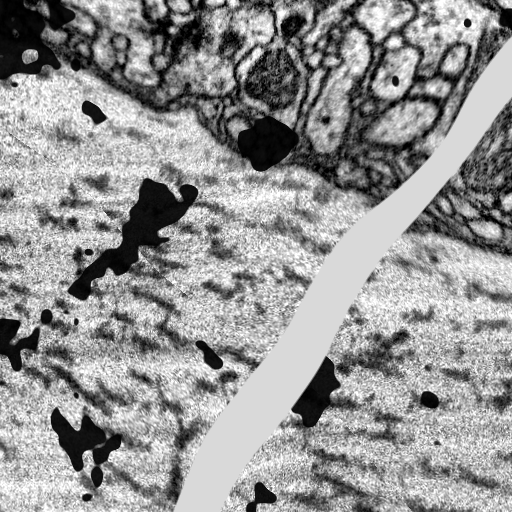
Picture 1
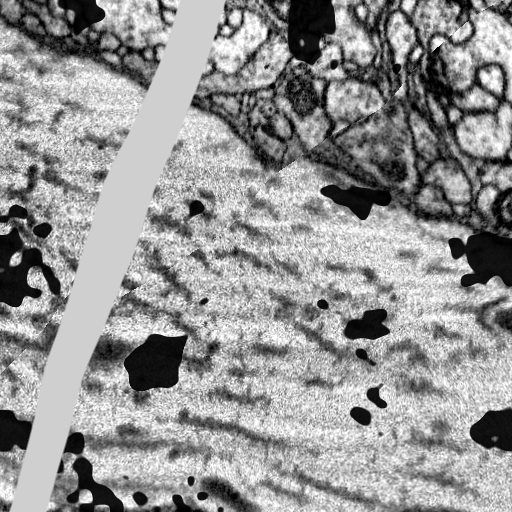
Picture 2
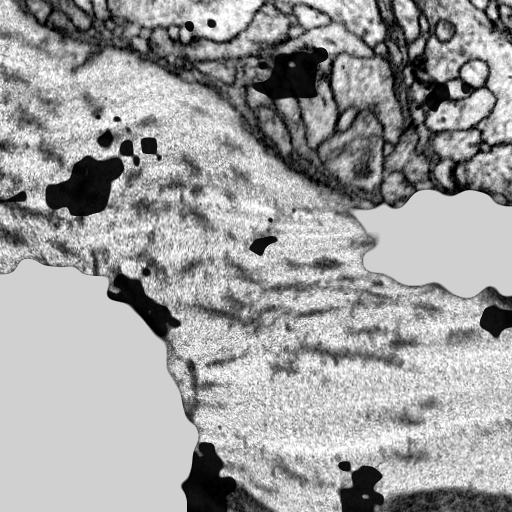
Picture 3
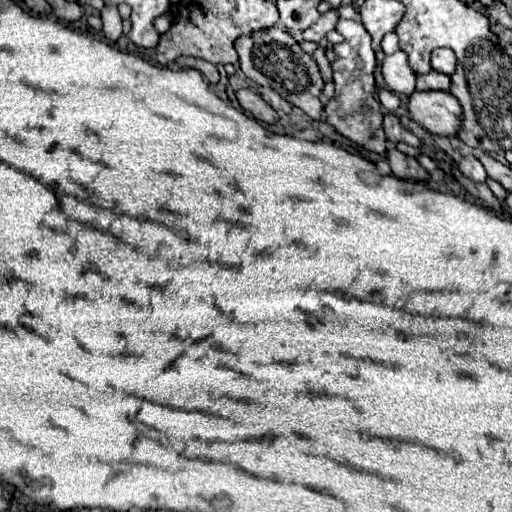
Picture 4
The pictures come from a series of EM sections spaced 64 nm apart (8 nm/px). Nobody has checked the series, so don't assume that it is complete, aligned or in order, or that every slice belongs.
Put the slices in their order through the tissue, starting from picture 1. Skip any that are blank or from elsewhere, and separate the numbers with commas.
1, 4, 2, 3

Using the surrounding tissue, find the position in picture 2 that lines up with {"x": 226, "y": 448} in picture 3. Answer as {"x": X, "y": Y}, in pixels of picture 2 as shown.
{"x": 219, "y": 441}

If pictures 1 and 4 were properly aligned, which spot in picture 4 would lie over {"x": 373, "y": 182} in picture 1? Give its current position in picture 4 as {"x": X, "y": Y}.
{"x": 428, "y": 170}

